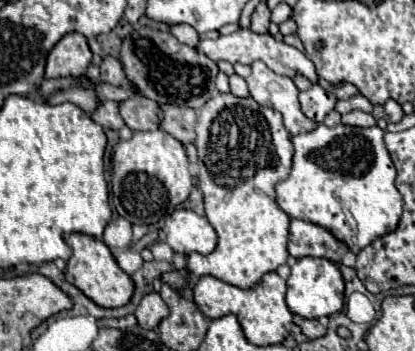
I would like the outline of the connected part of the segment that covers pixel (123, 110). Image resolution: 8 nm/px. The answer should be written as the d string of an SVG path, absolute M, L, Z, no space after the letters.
M132 96L120 102L120 116L130 130L154 130L158 128L158 104L146 96Z

